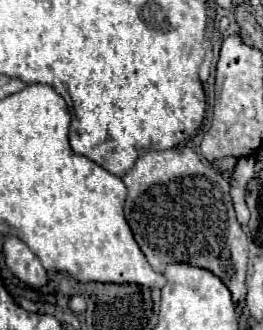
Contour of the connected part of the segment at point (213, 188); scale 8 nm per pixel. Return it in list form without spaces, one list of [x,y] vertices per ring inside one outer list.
[[[177,146],[171,150],[149,150],[141,156],[133,170],[123,176],[127,186],[125,220],[133,230],[135,242],[145,254],[155,272],[163,272],[167,264],[191,264],[213,272],[229,288],[233,302],[239,304],[245,298],[245,272],[247,272],[247,236],[237,224],[233,202],[229,194],[229,180],[219,176],[211,164],[203,164],[201,158],[189,146]]]

